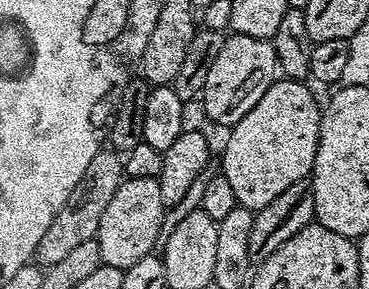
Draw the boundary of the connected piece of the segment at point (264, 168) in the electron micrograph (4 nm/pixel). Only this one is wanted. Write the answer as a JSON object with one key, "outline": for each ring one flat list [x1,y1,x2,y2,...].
{"outline":[[276,80,237,120,237,124,230,127,227,143,223,146,223,166,221,172,225,180,229,180,229,185,233,188,233,196,238,205,244,206,246,210,252,212,265,208,265,204,273,204,289,184,297,184,310,179,311,169,317,156,319,147,319,125,323,119,321,113,321,102,315,99,313,91,307,87,306,81]]}

